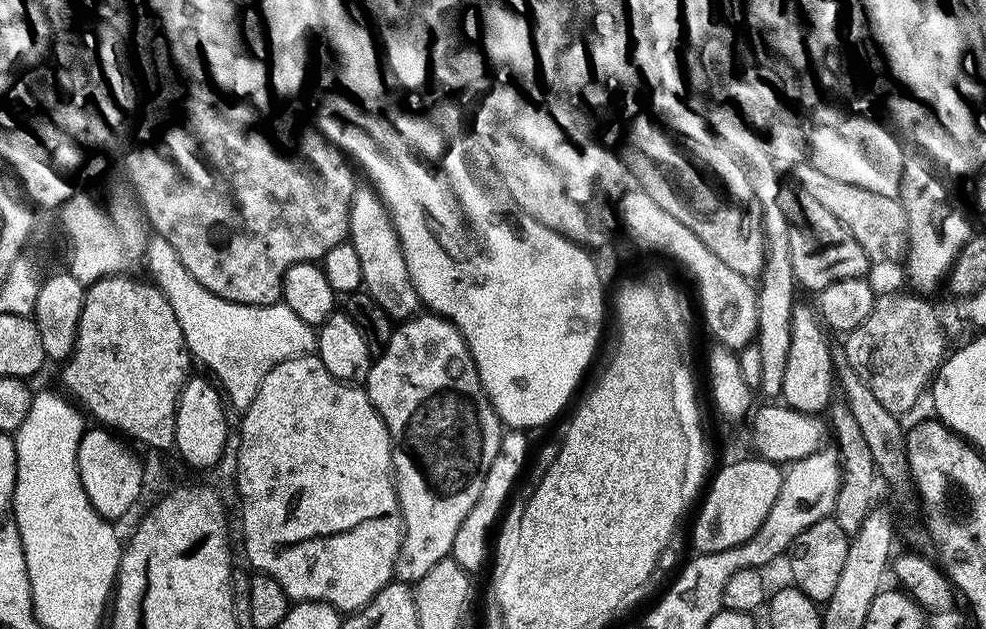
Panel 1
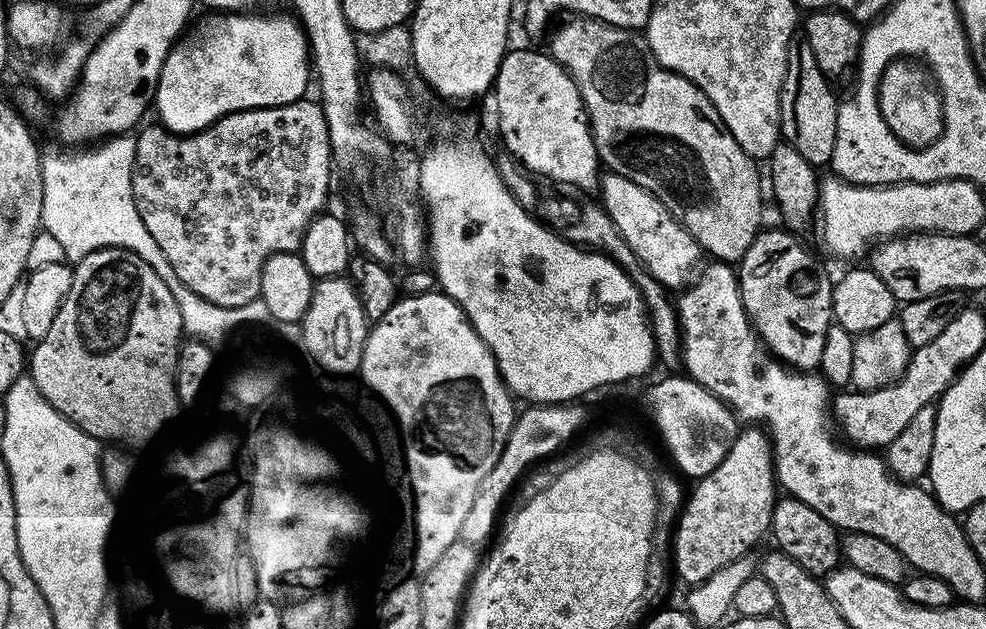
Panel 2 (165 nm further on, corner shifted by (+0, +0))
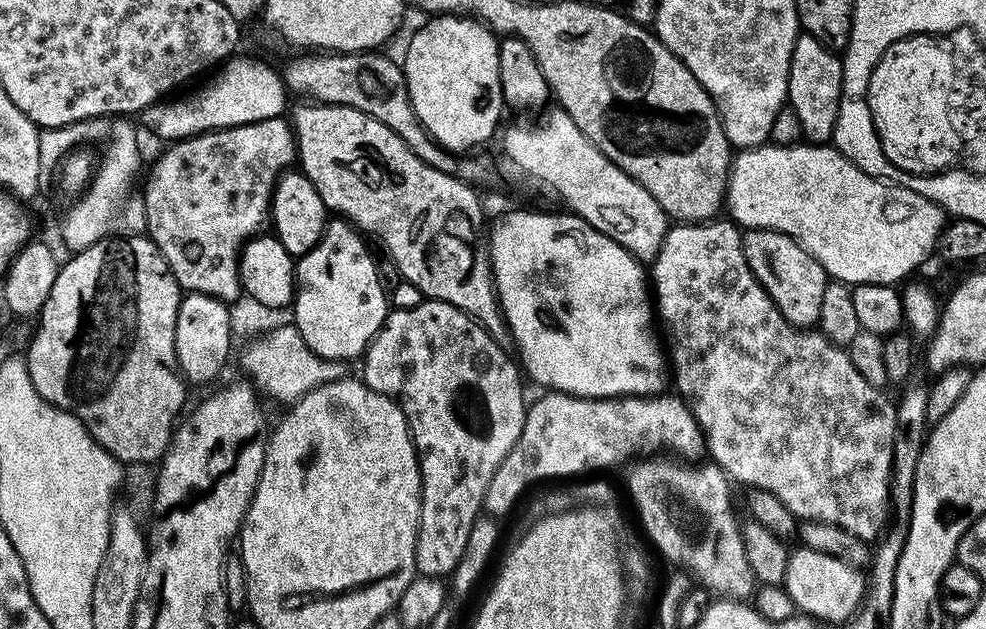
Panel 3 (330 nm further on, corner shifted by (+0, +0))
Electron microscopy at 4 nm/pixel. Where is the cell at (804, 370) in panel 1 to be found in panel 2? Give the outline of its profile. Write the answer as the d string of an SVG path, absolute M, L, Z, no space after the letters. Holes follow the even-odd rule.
M780 228L757 232L754 242L738 261L742 306L756 335L777 360L810 372L820 367L826 330L834 323L834 280L828 277L827 270L816 261L815 254L800 241L799 235Z

